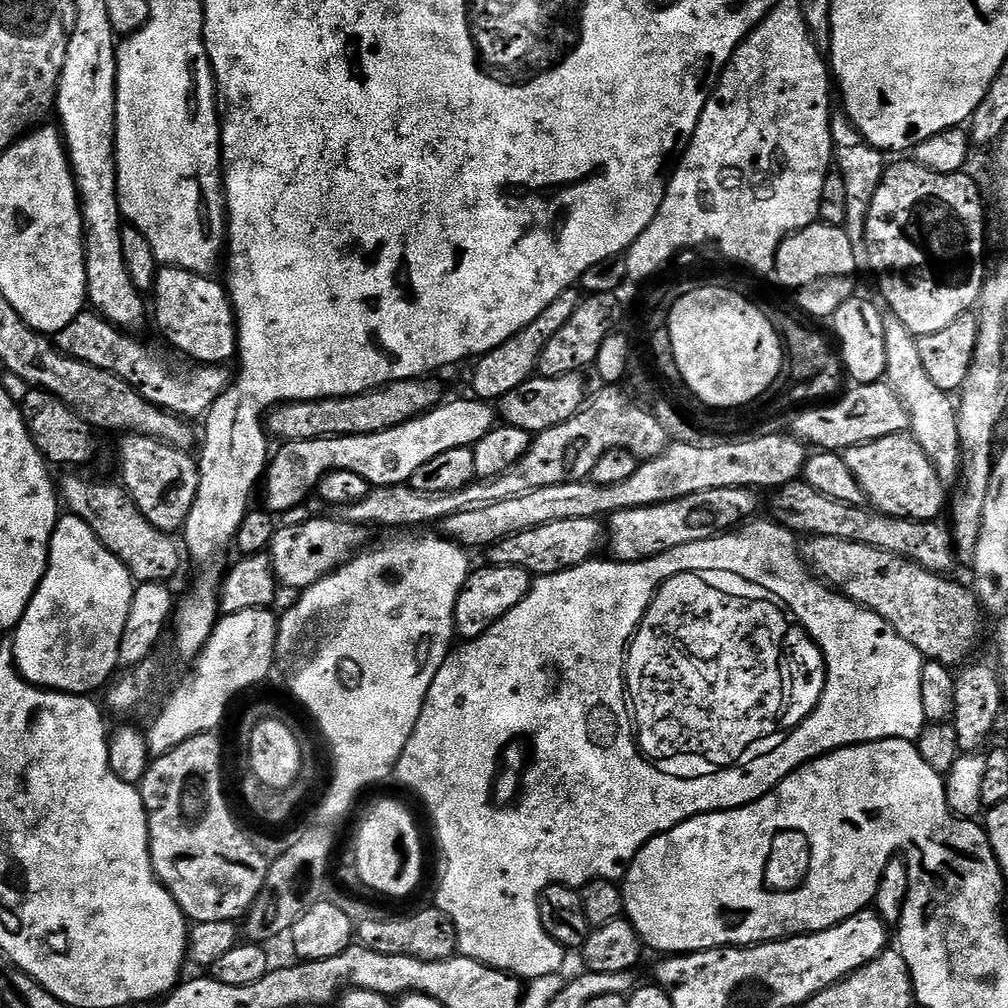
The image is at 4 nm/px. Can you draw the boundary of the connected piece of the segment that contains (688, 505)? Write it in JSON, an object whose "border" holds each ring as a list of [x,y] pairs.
{"border":[[[715,488],[698,490],[661,504],[618,510],[606,520],[606,544],[608,540],[608,548],[612,551],[609,553],[625,564],[657,556],[688,540],[705,540],[721,530],[731,529],[737,522],[755,517],[756,496],[750,488]]]}

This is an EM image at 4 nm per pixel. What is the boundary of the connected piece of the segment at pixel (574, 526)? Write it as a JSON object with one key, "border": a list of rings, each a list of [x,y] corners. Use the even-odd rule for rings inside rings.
{"border":[[[570,518],[560,522],[546,522],[534,530],[522,530],[517,536],[502,538],[487,549],[487,559],[493,564],[518,566],[533,577],[558,574],[593,559],[596,543],[602,540],[602,524],[596,518]]]}

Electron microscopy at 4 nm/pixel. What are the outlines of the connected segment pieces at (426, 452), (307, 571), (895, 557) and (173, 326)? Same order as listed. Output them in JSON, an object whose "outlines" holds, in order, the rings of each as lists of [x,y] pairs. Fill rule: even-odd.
{"outlines":[[[[475,398],[467,399],[449,399],[441,403],[439,408],[432,408],[421,416],[378,434],[327,436],[317,440],[289,440],[281,443],[276,456],[274,452],[269,459],[262,477],[263,507],[273,514],[298,507],[311,492],[313,495],[319,489],[322,477],[334,470],[350,470],[377,488],[409,483],[414,470],[418,470],[422,462],[430,462],[430,458],[443,454],[445,450],[472,448],[487,432],[492,431],[498,420],[493,405]]],[[[304,520],[301,524],[288,524],[277,527],[272,543],[266,549],[266,555],[272,560],[272,569],[277,585],[295,590],[314,586],[323,576],[329,576],[341,564],[352,559],[361,547],[365,529],[349,520]]],[[[812,536],[805,540],[808,540],[802,544],[802,559],[805,565],[823,583],[839,590],[848,600],[869,608],[871,612],[877,612],[898,635],[910,642],[910,646],[919,650],[921,656],[949,666],[963,665],[972,656],[972,647],[980,636],[982,608],[967,583],[964,585],[956,580],[948,580],[952,578],[931,572],[913,560],[869,544],[850,542],[837,536]]],[[[161,267],[156,273],[156,324],[160,332],[181,352],[189,356],[189,361],[200,366],[209,364],[227,365],[228,359],[235,357],[238,352],[236,342],[236,311],[232,308],[232,300],[228,296],[228,289],[208,274],[182,270],[181,268]]]]}

